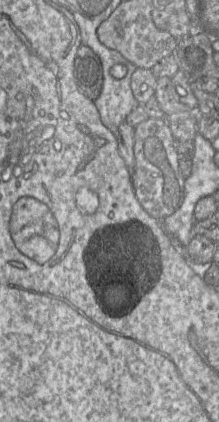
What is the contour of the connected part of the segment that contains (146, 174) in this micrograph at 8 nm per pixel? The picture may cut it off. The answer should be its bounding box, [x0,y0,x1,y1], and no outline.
[132,117,185,220]

